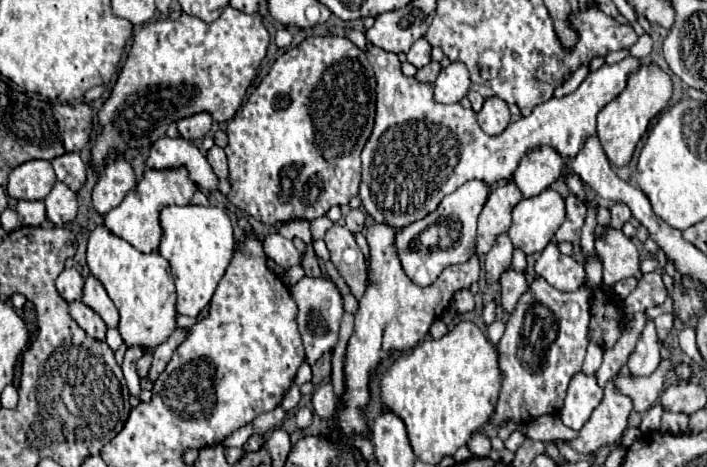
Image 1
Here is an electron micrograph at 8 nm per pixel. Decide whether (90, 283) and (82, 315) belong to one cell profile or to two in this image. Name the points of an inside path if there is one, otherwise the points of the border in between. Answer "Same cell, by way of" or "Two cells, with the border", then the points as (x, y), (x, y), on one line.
Two cells, with the border (81, 301), (94, 310), (96, 314), (99, 314), (108, 328)

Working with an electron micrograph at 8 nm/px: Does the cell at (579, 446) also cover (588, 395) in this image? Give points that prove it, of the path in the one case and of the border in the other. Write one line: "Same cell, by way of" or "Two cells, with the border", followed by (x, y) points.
Two cells, with the border (578, 431), (588, 422), (592, 412), (602, 402), (604, 389)

